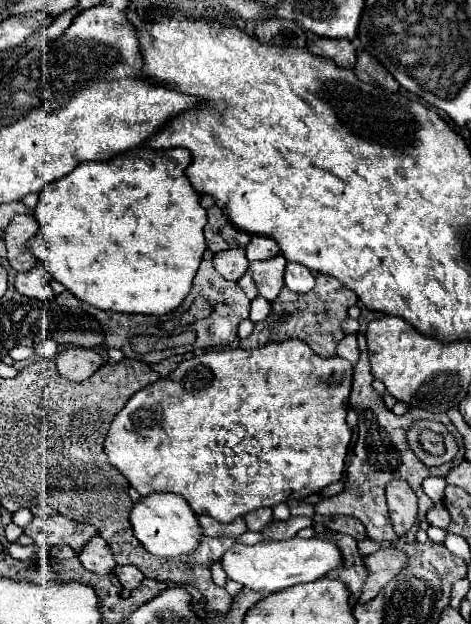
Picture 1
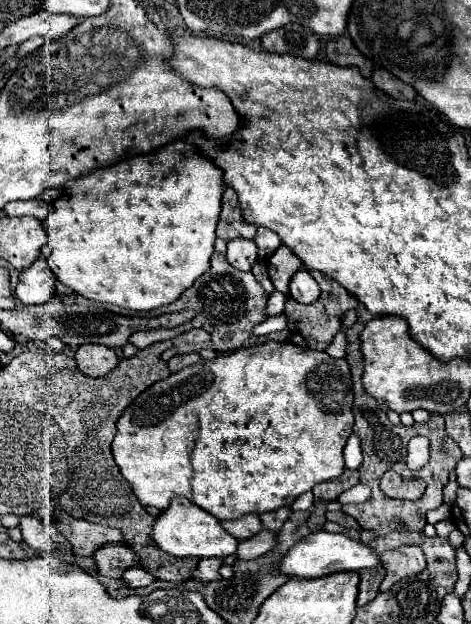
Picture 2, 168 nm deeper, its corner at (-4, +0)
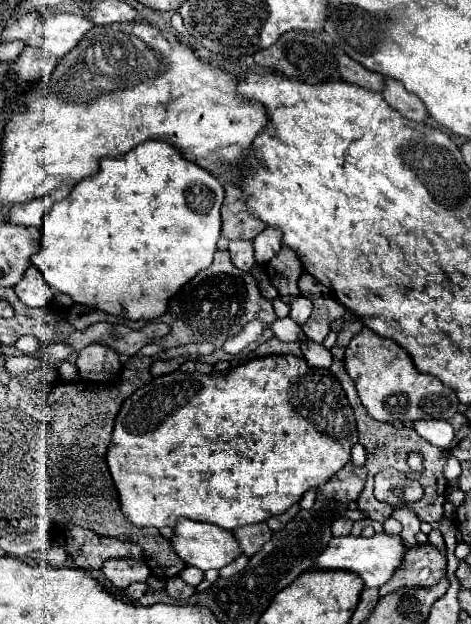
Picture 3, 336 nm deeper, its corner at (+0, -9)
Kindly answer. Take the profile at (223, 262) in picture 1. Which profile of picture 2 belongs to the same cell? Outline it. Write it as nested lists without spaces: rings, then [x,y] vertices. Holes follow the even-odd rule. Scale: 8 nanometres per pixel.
[[[236,238],[236,240],[230,240],[228,242],[228,262],[238,268],[238,270],[250,270],[252,264],[256,262],[256,244],[254,240],[242,240],[242,238]]]

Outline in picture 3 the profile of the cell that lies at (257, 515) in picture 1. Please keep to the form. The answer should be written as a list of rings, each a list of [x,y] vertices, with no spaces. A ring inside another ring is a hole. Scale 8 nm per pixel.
[[[292,505],[288,511],[284,511],[282,515],[274,515],[266,523],[268,523],[268,527],[272,527],[272,531],[280,531],[280,527],[284,527],[284,523],[288,523],[288,519],[292,519],[292,515],[296,515],[296,511],[300,511],[300,507]]]

